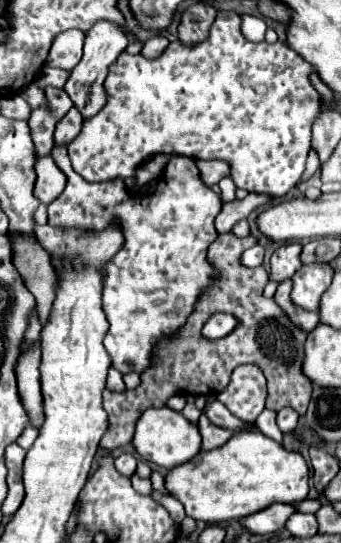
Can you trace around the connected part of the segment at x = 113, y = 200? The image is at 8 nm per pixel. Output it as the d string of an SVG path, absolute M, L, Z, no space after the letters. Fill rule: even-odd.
M54 145L50 155L68 177L66 189L48 205L48 223L52 227L104 229L114 215L122 219L124 247L106 265L102 299L110 329L104 347L120 373L142 373L148 367L152 345L186 321L196 299L214 279L206 249L216 239L214 219L220 213L222 199L200 183L196 161L178 155L170 157L164 175L158 179L156 193L138 197L130 197L122 179L88 183L72 169L64 145Z

